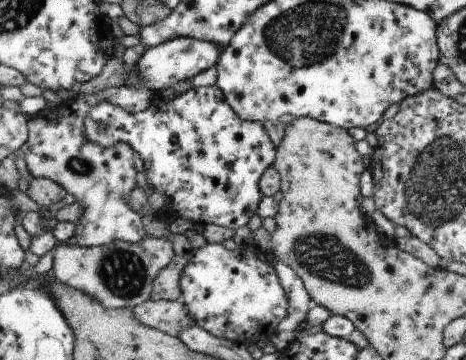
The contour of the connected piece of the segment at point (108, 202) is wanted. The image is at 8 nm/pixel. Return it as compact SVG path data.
M124 85L119 87L105 87L102 91L93 95L78 97L74 101L68 100L60 110L52 107L29 118L29 138L21 147L20 151L25 155L25 161L29 173L34 178L48 178L59 183L67 193L71 193L76 201L81 205L83 216L77 223L78 241L76 244L83 246L104 246L114 241L125 241L131 244L140 243L146 239L146 225L142 223L142 215L131 207L125 197L136 185L136 169L134 169L134 148L128 142L118 142L113 146L101 146L96 142L89 142L85 134L85 123L89 113L101 101L112 101L114 106L118 106L128 113L143 112L157 100L157 95L146 87L136 87Z

